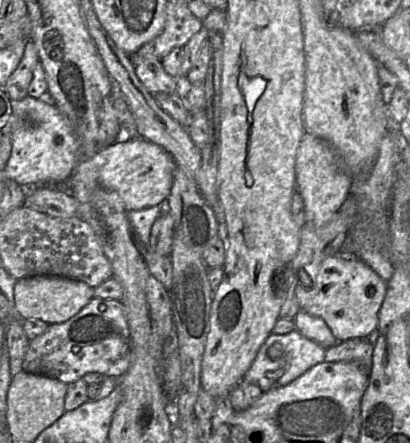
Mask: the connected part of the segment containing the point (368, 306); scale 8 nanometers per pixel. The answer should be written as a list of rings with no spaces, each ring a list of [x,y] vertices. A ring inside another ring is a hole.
[[[336,254],[322,261],[311,287],[304,287],[299,282],[295,289],[296,298],[301,310],[322,318],[338,342],[351,339],[373,341],[373,334],[378,326],[378,314],[387,292],[387,281],[380,277],[371,267],[354,255]]]

